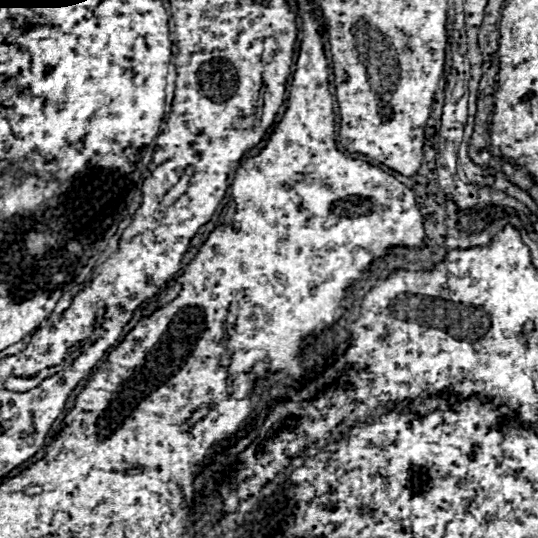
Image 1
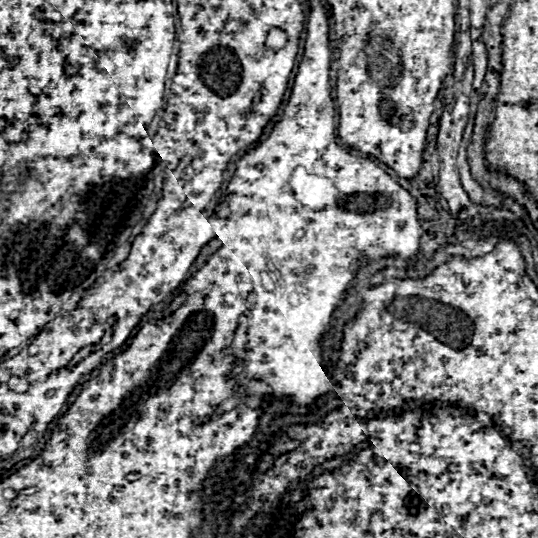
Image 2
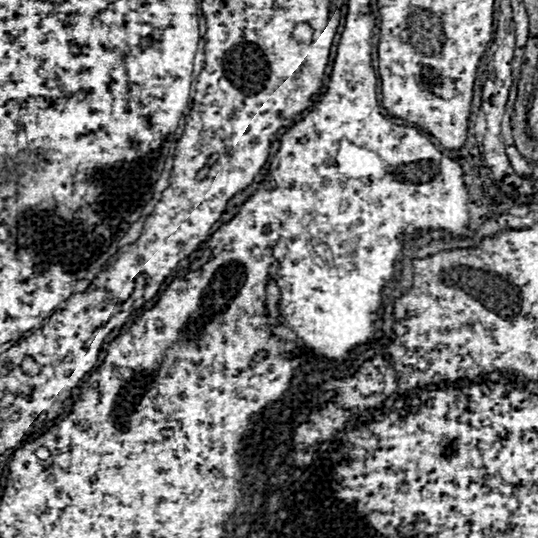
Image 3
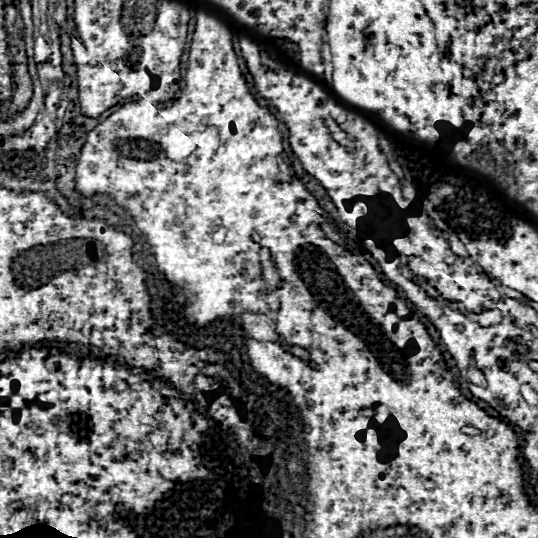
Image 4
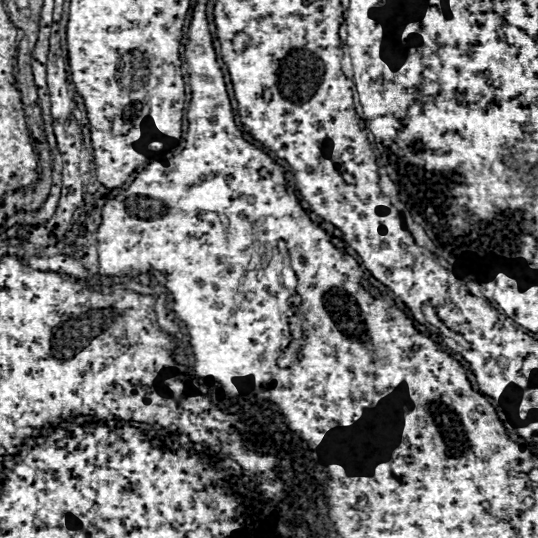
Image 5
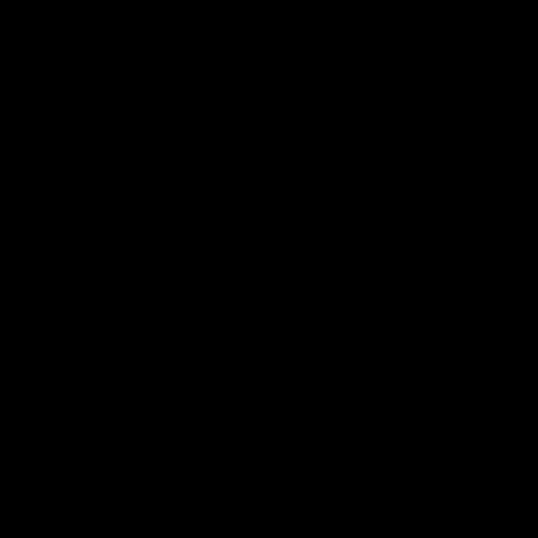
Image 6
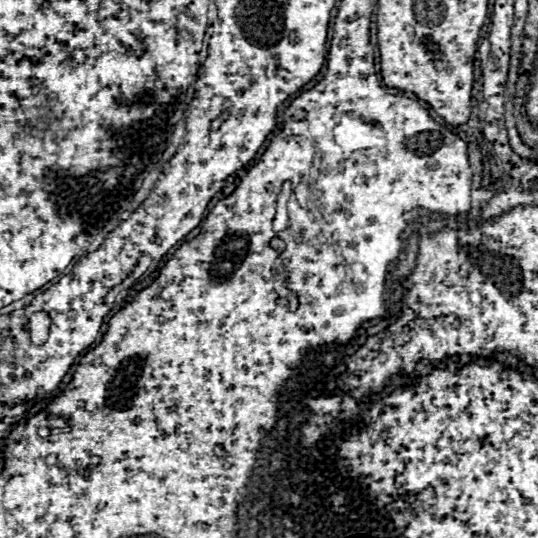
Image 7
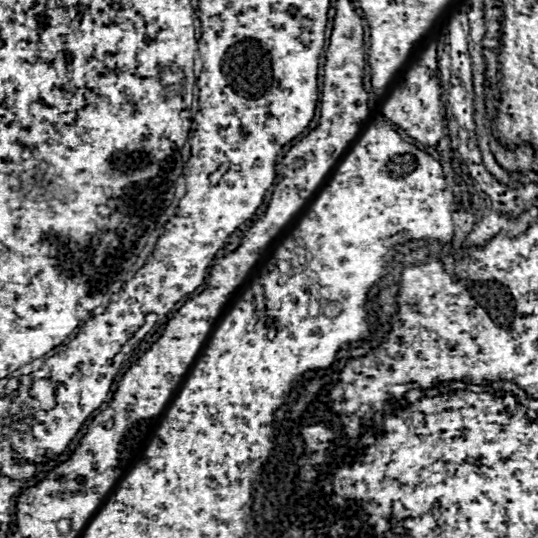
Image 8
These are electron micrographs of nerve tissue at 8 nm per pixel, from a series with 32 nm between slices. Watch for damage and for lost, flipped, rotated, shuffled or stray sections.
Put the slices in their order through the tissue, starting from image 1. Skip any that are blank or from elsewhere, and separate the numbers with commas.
1, 4, 2, 3, 5, 7, 8

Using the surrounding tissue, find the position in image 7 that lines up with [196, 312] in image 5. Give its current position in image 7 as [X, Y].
[375, 251]

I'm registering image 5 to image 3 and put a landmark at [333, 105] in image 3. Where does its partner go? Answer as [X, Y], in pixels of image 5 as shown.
[231, 138]

